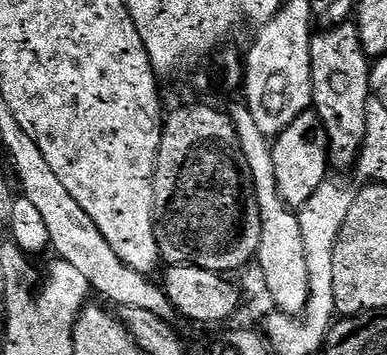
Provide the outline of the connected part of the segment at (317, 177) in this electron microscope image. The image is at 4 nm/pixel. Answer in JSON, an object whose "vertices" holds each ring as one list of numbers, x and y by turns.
{"vertices":[[307,111,272,141,272,164,276,167,276,181,280,186,280,195,290,204,290,208,301,209,318,188,328,180,328,142,326,128,318,114]]}

